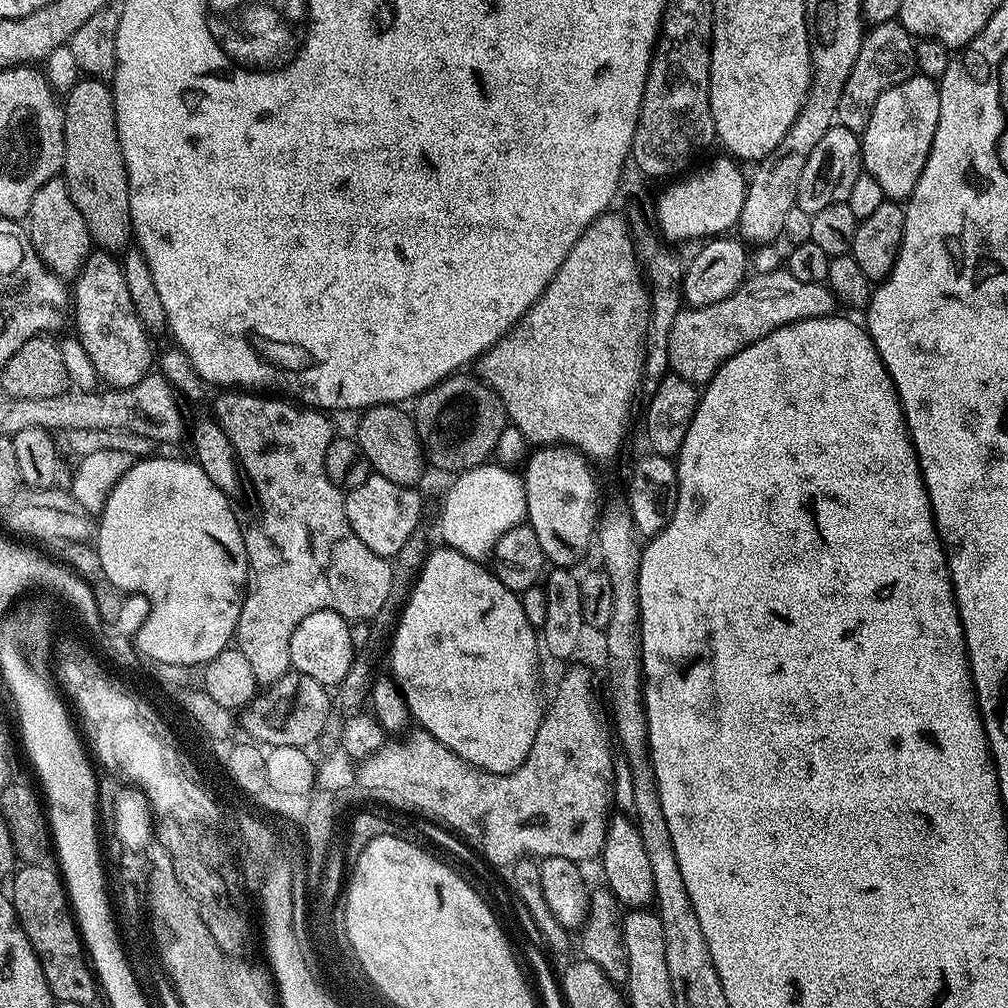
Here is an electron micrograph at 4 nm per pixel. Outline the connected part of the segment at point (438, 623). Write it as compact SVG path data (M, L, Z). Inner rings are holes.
M440 546L440 549L429 551L423 568L420 569L404 601L404 607L400 609L400 620L396 624L396 630L390 641L390 656L392 652L391 679L395 680L404 696L408 707L409 717L416 720L421 729L429 732L440 744L445 744L450 751L458 754L461 760L467 764L473 764L494 774L506 774L518 770L526 762L530 750L534 746L534 738L538 738L538 726L544 720L545 705L540 705L540 656L542 657L542 644L538 639L537 629L530 626L526 619L526 610L522 610L522 602L517 593L510 591L496 577L491 567L485 566L481 561L466 558L466 554L458 554L453 548Z

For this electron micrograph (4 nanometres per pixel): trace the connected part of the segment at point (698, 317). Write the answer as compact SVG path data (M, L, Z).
M786 270L764 272L761 276L749 275L730 298L710 306L681 308L674 326L670 326L668 339L668 366L686 382L703 386L734 354L746 350L758 338L766 338L774 330L799 320L833 315L838 301L824 284L801 282Z

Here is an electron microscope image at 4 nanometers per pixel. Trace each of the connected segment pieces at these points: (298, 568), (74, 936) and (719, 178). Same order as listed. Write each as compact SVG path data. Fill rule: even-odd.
M224 390L219 393L216 400L215 419L218 421L224 433L230 438L230 442L236 451L236 458L240 461L243 475L252 483L252 488L256 491L256 496L260 499L260 525L251 533L245 535L244 545L248 555L248 582L244 593L244 603L240 605L238 622L236 623L236 635L234 637L234 647L239 650L250 662L254 678L257 685L267 686L278 682L292 668L290 659L290 638L294 638L294 630L298 630L298 622L302 618L310 618L318 610L330 610L337 612L343 620L353 622L355 620L372 621L374 614L382 610L382 602L386 602L386 594L390 594L392 585L392 564L385 557L374 554L358 534L354 534L354 526L350 526L350 518L346 518L346 506L344 505L345 493L334 482L328 480L328 475L324 469L324 459L326 450L334 438L332 424L327 420L323 411L307 406L297 406L284 398L277 398L272 394L257 394L252 390Z
M25 864L17 867L11 884L12 909L42 966L42 974L46 974L46 986L50 986L53 1001L78 1002L81 1006L94 1003L96 992L98 996L98 977L80 935L80 925L61 873L48 864Z
M727 158L728 160L716 160L712 164L712 168L704 168L700 172L700 176L692 176L689 180L680 180L677 179L675 182L677 184L672 184L668 189L665 190L661 196L658 196L657 201L657 216L661 224L661 231L667 236L667 239L672 242L677 242L676 240L692 240L695 236L704 236L700 238L716 238L721 234L727 233L724 232L727 228L735 229L737 227L740 215L742 214L742 202L744 201L744 194L746 191L746 172L743 172L741 165L737 163L735 159Z

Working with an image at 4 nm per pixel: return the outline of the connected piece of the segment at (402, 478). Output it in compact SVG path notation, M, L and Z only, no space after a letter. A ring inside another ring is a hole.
M375 404L372 408L363 409L359 413L354 439L360 447L360 455L367 460L375 475L394 482L400 488L416 488L424 476L426 457L413 413L404 410L399 404Z

